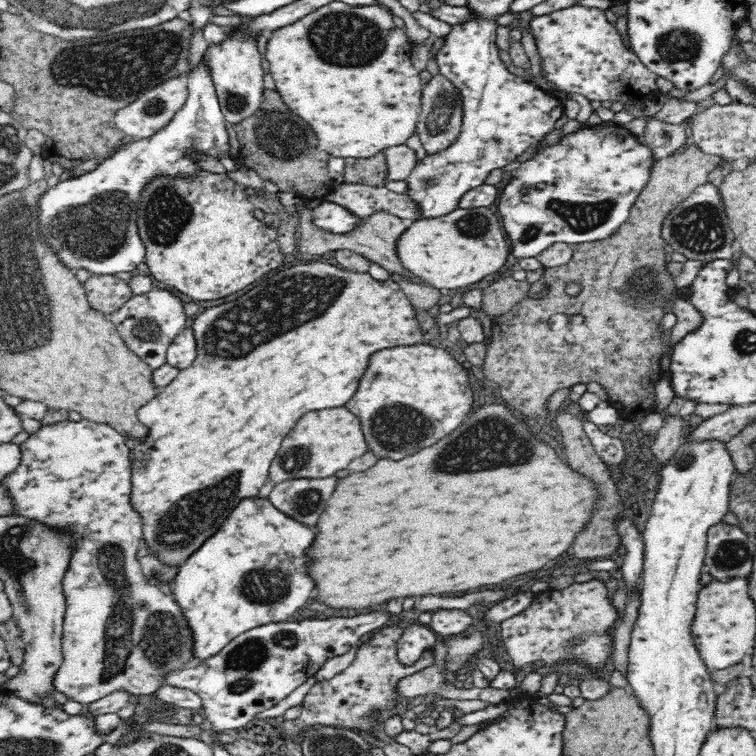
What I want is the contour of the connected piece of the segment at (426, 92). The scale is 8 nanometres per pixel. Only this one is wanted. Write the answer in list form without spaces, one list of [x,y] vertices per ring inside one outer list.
[[[438,71],[432,75],[420,92],[421,113],[417,122],[417,134],[426,153],[433,154],[444,150],[454,143],[462,132],[463,98],[461,90],[452,82],[451,78]]]

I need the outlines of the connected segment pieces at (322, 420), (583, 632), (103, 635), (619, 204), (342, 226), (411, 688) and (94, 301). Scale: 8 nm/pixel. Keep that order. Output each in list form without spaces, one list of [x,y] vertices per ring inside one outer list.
[[[332,408],[332,410],[324,410],[324,412],[308,412],[306,416],[302,416],[296,422],[296,428],[286,435],[281,444],[282,448],[280,448],[272,468],[268,470],[268,480],[264,482],[264,485],[258,492],[258,498],[260,499],[268,499],[273,486],[287,480],[325,479],[328,476],[334,476],[338,470],[346,468],[354,458],[358,458],[358,456],[362,456],[362,454],[370,451],[358,416],[352,414],[348,408]]]
[[[594,578],[587,582],[574,583],[572,584],[572,586],[569,586],[568,588],[563,588],[562,590],[548,588],[545,591],[538,593],[536,595],[536,598],[534,599],[534,602],[528,608],[526,608],[524,612],[520,612],[520,614],[517,614],[516,616],[511,616],[510,618],[506,618],[506,620],[501,621],[500,624],[502,626],[502,639],[504,641],[506,651],[514,661],[518,662],[518,664],[523,664],[524,666],[525,664],[535,663],[540,660],[543,663],[552,664],[559,661],[570,661],[571,659],[576,659],[576,661],[583,660],[584,662],[587,662],[592,668],[601,668],[603,667],[605,661],[609,658],[609,654],[612,651],[613,647],[613,642],[606,637],[606,630],[610,629],[617,623],[617,612],[612,606],[612,602],[609,601],[607,598],[607,588],[600,579]]]
[[[66,420],[54,426],[43,426],[21,447],[21,465],[3,480],[18,506],[15,513],[48,524],[72,524],[75,532],[82,536],[63,580],[67,598],[64,660],[54,672],[53,689],[83,706],[96,703],[121,689],[132,691],[132,695],[156,694],[164,686],[164,672],[185,668],[191,663],[192,638],[178,603],[171,596],[164,595],[156,585],[146,583],[140,563],[136,561],[143,538],[143,520],[141,512],[133,504],[131,448],[114,428],[92,424],[88,420]]]
[[[602,121],[602,124],[594,124],[594,126],[583,125],[580,129],[573,133],[569,133],[566,136],[562,136],[557,143],[551,146],[546,146],[540,149],[530,160],[522,163],[517,170],[513,172],[511,180],[507,183],[506,187],[503,188],[499,198],[498,215],[504,222],[504,226],[509,239],[511,240],[511,245],[513,248],[512,253],[519,258],[524,256],[536,256],[540,254],[542,250],[550,248],[556,243],[566,243],[570,245],[580,244],[580,243],[591,243],[594,241],[601,241],[614,236],[619,228],[627,223],[634,208],[634,203],[637,201],[638,195],[647,188],[652,180],[652,170],[656,166],[656,161],[654,160],[654,152],[652,148],[648,148],[646,144],[639,142],[638,134],[628,129],[625,125],[618,123],[607,123]]]
[[[325,200],[321,205],[316,210],[313,210],[313,222],[322,230],[338,236],[351,235],[366,224],[366,219],[354,215],[342,204]]]
[[[434,664],[408,678],[400,681],[400,693],[404,697],[418,697],[419,695],[441,695],[448,700],[481,700],[500,704],[507,702],[510,691],[503,691],[487,687],[480,688],[456,688],[452,681],[446,680],[444,664]]]
[[[92,275],[83,288],[89,305],[106,317],[118,312],[135,295],[129,282],[113,275]]]

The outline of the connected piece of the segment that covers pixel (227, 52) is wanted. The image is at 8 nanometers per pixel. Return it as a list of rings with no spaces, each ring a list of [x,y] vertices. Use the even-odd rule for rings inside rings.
[[[232,37],[222,41],[218,46],[210,47],[206,53],[226,120],[232,126],[238,126],[258,114],[264,106],[266,89],[264,88],[264,68],[260,61],[263,55],[258,51],[256,43],[240,37]]]

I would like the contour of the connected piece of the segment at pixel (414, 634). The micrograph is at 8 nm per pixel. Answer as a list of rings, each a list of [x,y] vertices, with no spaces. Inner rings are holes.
[[[412,624],[405,629],[404,635],[397,644],[397,660],[404,667],[412,667],[425,649],[435,647],[439,635],[426,625]]]

